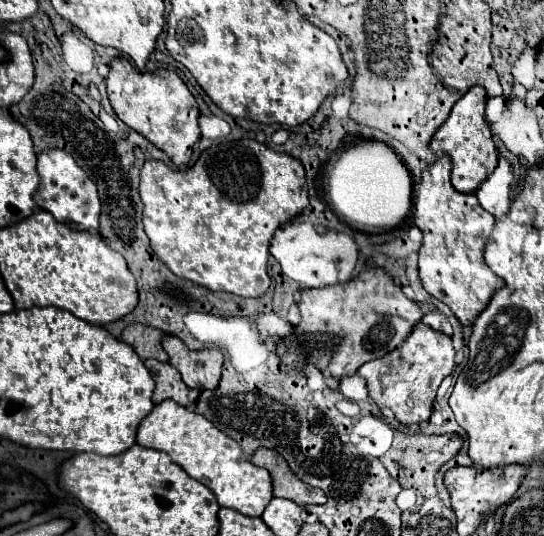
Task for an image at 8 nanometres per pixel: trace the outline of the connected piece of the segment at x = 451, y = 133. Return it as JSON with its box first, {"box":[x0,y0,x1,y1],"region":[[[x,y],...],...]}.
{"box":[430,85,498,193],"region":[[[474,85],[450,111],[450,117],[440,125],[430,141],[434,153],[446,155],[452,161],[452,185],[456,191],[472,193],[496,169],[498,151],[492,141],[490,125],[486,123],[486,89]]]}

